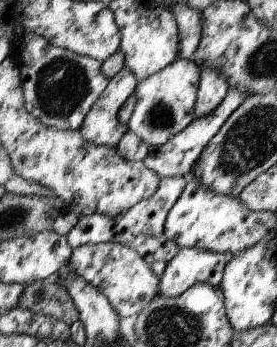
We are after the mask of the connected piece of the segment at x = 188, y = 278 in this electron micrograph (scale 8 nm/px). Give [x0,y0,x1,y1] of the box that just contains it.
[157,247,232,298]

